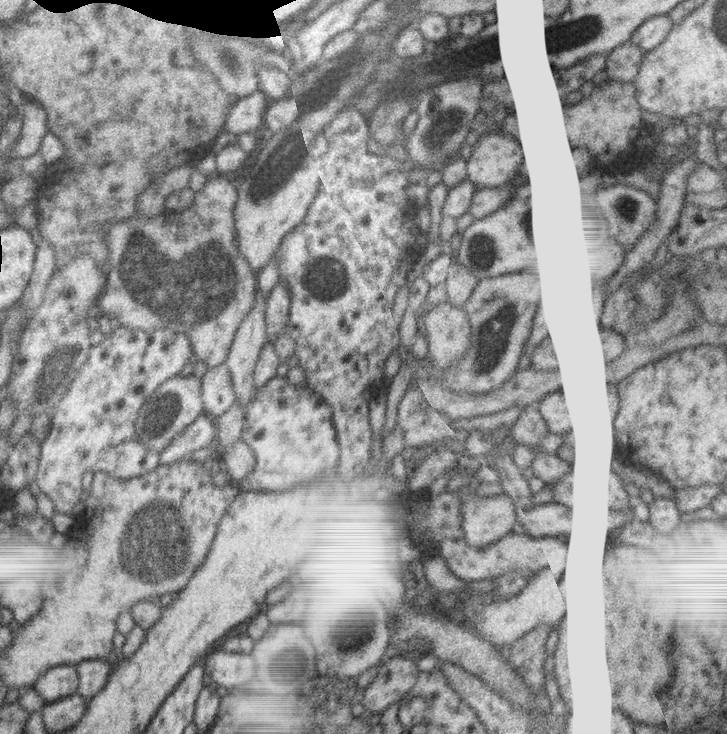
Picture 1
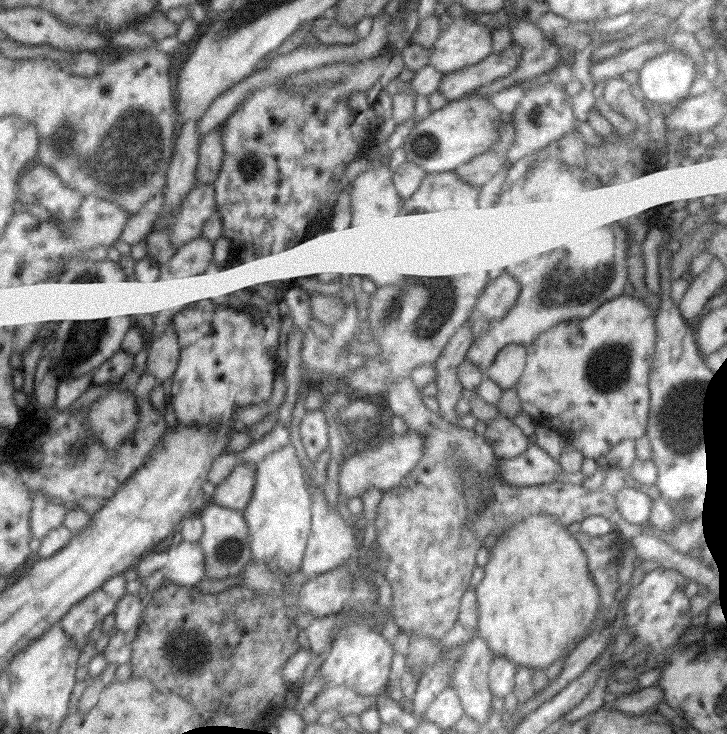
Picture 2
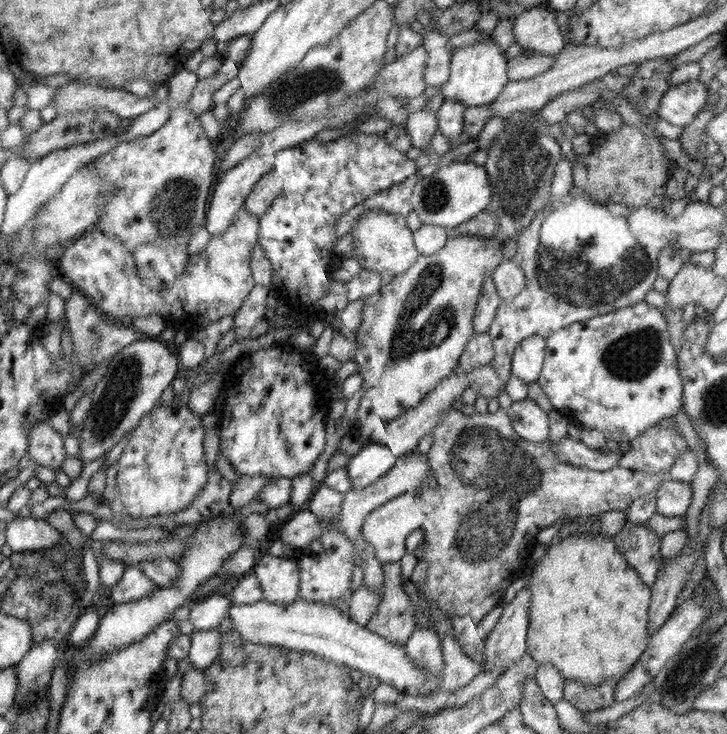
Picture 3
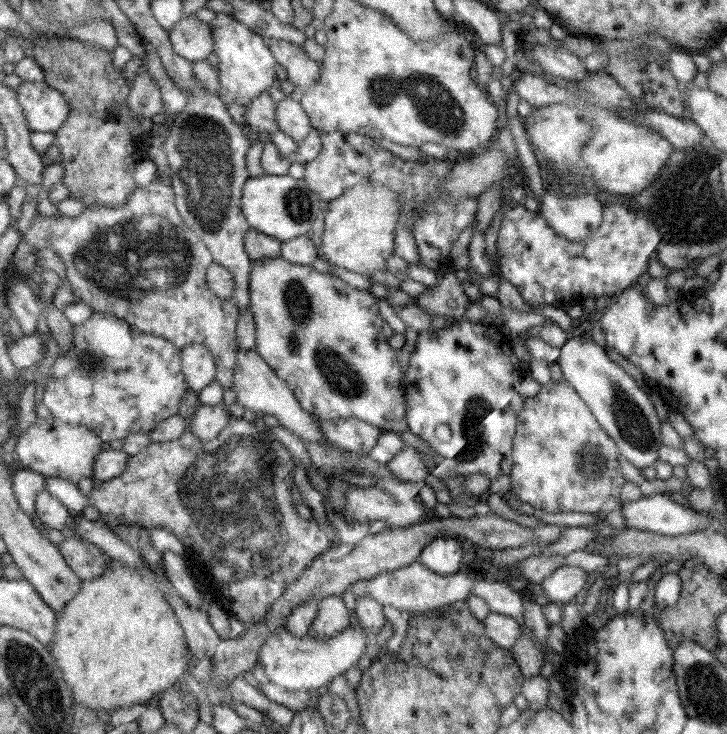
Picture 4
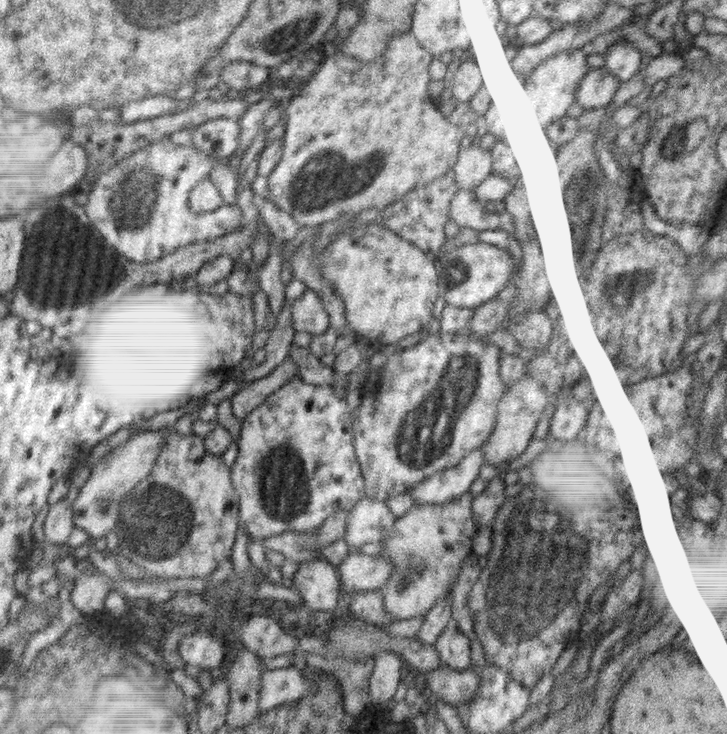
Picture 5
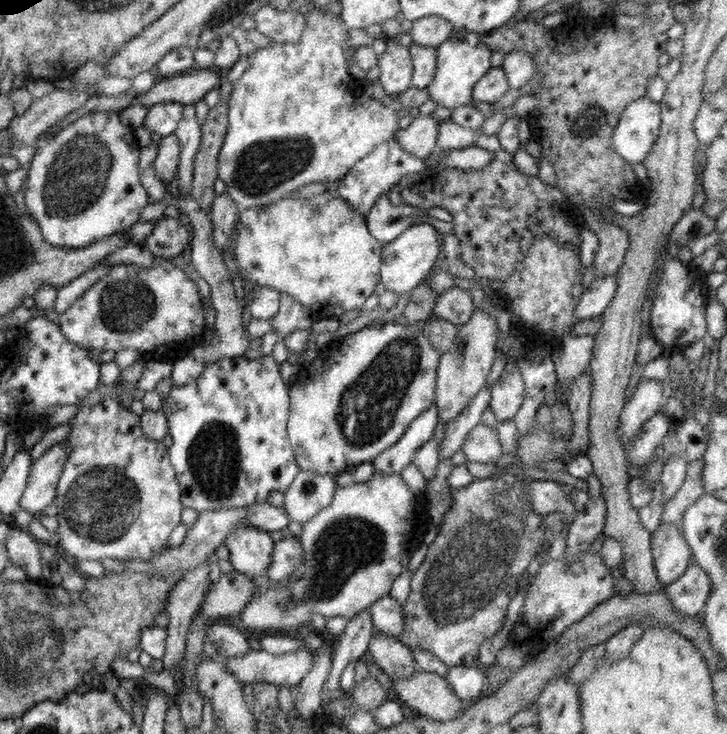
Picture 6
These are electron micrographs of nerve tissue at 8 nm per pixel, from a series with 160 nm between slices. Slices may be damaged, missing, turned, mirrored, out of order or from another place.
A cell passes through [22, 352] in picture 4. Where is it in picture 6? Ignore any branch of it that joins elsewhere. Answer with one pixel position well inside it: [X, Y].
[647, 401]

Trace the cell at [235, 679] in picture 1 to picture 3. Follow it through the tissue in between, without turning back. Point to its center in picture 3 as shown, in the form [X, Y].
[322, 629]

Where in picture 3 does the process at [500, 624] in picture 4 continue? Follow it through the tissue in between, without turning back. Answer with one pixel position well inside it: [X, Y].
[205, 645]

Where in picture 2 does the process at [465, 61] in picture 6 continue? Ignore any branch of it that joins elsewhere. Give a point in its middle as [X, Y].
[465, 44]

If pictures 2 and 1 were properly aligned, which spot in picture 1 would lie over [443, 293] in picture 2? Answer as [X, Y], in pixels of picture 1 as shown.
[488, 342]

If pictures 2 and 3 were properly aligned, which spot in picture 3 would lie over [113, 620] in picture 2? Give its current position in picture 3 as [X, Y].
[180, 665]

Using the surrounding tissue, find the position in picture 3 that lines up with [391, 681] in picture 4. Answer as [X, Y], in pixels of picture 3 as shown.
[334, 689]

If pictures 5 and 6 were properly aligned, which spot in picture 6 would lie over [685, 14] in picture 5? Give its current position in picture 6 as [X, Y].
[573, 10]

